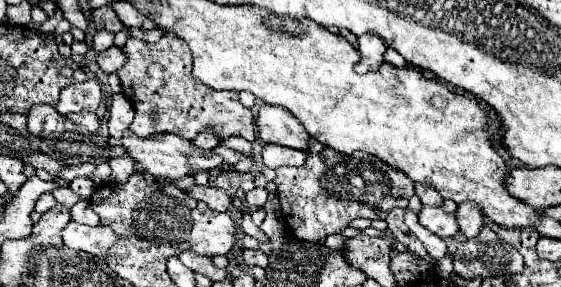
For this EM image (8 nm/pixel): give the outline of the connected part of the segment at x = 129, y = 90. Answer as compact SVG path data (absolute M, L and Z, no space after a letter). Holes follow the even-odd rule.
M165 33L157 43L145 43L129 37L123 51L127 53L127 63L117 75L121 79L123 93L135 107L135 119L129 129L137 133L137 137L173 133L193 141L199 131L213 125L221 139L239 135L251 143L255 141L251 109L239 103L237 91L215 91L191 75L193 59L189 45L183 39L173 33ZM153 115L157 115L157 119L153 119Z

